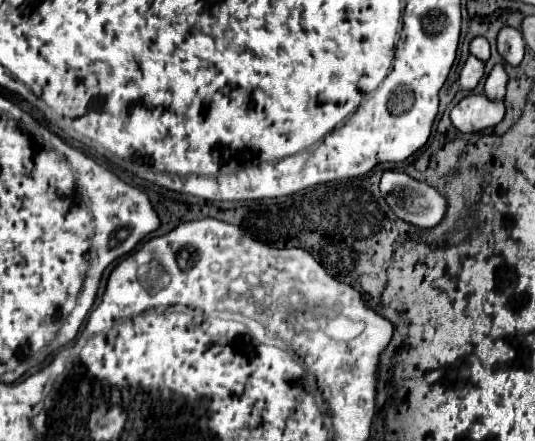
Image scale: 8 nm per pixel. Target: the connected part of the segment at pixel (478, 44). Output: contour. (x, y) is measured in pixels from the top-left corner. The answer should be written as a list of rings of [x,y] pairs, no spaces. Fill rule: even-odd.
[[[483,36],[473,38],[473,40],[471,40],[471,44],[469,44],[469,50],[471,50],[471,54],[473,54],[473,56],[477,56],[477,58],[479,58],[479,60],[483,60],[483,62],[487,62],[487,60],[489,60],[489,56],[491,56],[489,42],[487,42]]]

